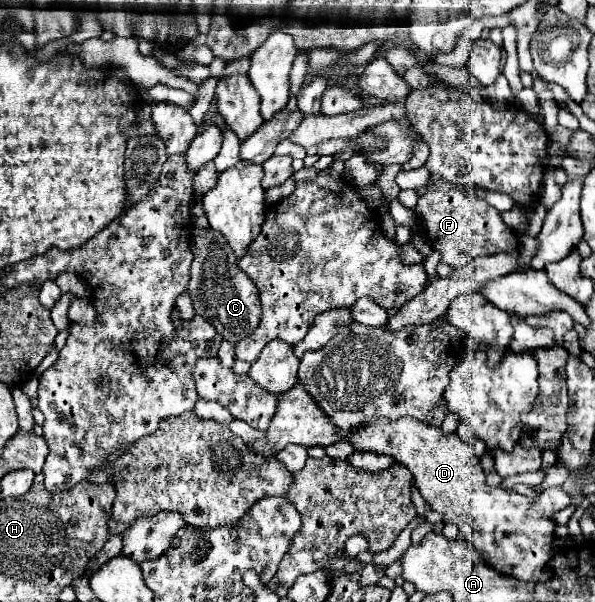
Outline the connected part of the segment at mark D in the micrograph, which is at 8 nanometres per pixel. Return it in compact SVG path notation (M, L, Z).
M375 418L373 422L351 430L345 436L355 450L389 454L415 476L417 488L433 510L443 514L445 522L453 522L465 534L465 540L479 552L485 552L487 560L499 568L509 570L519 580L545 580L547 562L553 554L553 514L569 504L569 496L559 484L549 480L539 500L529 500L523 494L503 488L491 488L485 482L485 472L473 448L465 444L457 432L447 434L439 426L423 424L415 418L385 420Z

